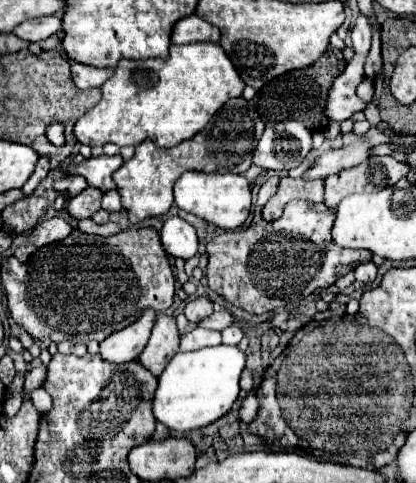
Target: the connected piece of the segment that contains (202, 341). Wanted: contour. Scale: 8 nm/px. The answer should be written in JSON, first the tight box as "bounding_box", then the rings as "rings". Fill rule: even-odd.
{"bounding_box":[181,327,221,351],"rings":[[[195,327],[181,337],[181,351],[195,351],[201,347],[211,347],[211,345],[221,345],[221,333],[219,331]]]}

